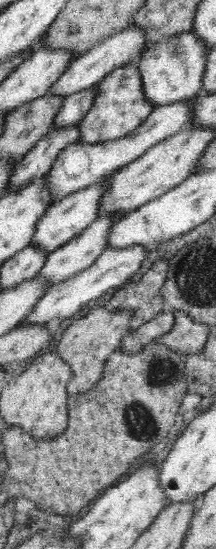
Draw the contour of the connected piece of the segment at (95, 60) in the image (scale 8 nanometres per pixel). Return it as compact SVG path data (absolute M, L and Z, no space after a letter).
M132 24L119 33L105 37L104 41L99 42L98 45L95 45L86 53L72 60L66 68L66 71L58 78L58 81L55 81L51 85L48 94L59 95L65 98L66 96L80 93L80 91L84 91L84 89L95 86L97 82L113 69L119 68L124 64L137 63L140 57L144 55L144 44L144 32L140 29L136 29L136 26Z

